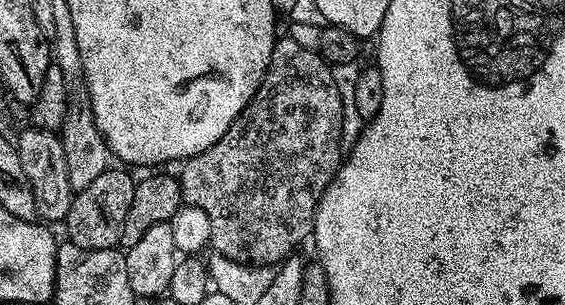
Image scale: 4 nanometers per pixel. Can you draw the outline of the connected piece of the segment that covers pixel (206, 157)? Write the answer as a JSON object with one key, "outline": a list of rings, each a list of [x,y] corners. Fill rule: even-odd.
{"outline":[[[290,38],[276,41],[264,79],[256,92],[258,99],[252,99],[254,107],[247,109],[248,115],[244,119],[236,119],[234,125],[230,125],[230,129],[226,129],[226,133],[210,145],[210,149],[183,160],[181,167],[184,168],[178,172],[180,194],[187,206],[202,209],[210,219],[210,247],[213,252],[235,263],[279,265],[297,250],[296,246],[304,238],[307,240],[311,236],[316,207],[340,167],[343,107],[331,77],[331,66],[325,63],[319,50],[303,48]],[[256,113],[266,113],[272,121],[272,129],[264,135],[266,139],[260,151],[252,151],[246,139],[242,139],[242,133],[244,137],[250,137],[250,129],[246,129],[244,123],[254,119],[252,115]]]}

